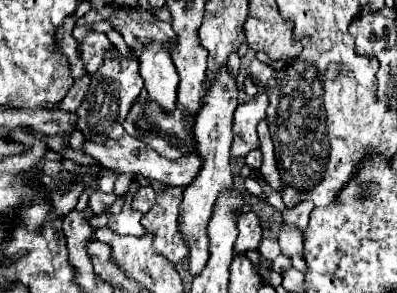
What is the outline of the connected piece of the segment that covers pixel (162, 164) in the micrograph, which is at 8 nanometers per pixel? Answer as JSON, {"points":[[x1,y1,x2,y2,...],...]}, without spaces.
{"points":[[123,135,119,141,103,141,103,143,95,143,95,141,89,141,85,137,81,153,97,159,107,169,117,169,119,173,139,173,139,175,143,175,147,179,155,179,159,183,173,185,173,187,179,187,179,185,187,187,187,185,191,185,193,179,197,177,197,173,201,171,201,159,199,159,199,155,193,153,193,155,185,155,181,159,169,161,169,159,161,157,157,151,153,151,149,145,145,145,143,141,137,141,131,135]]}

